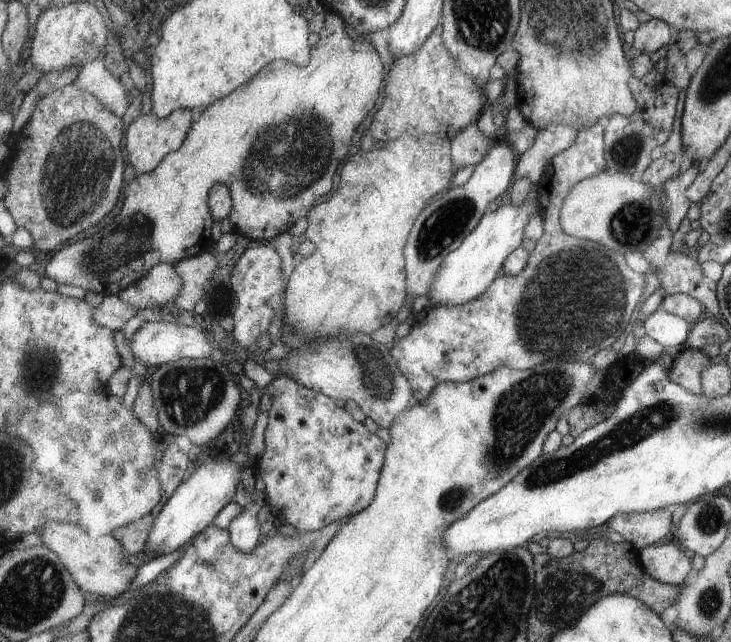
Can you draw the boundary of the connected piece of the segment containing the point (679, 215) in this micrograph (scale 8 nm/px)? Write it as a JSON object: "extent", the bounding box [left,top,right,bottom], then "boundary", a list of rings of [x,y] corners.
{"extent":[664,164,701,232],"boundary":[[[684,164],[681,172],[664,182],[664,192],[667,199],[668,227],[674,232],[679,221],[685,217],[690,200],[686,197],[686,188],[693,182],[701,168],[700,164]]]}

